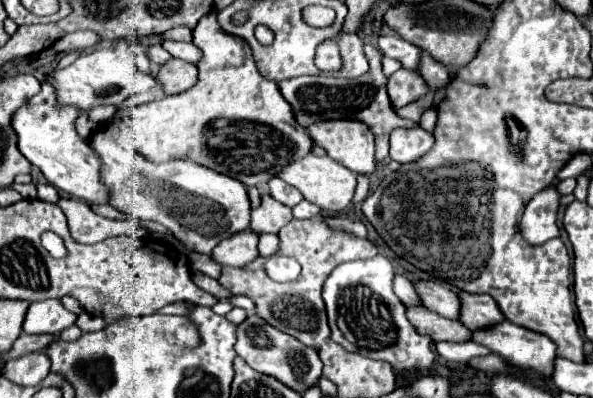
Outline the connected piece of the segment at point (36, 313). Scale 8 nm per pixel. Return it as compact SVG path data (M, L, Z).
M56 299L38 301L28 307L24 319L24 333L36 335L60 335L64 329L76 323L78 315L64 309L64 305Z

